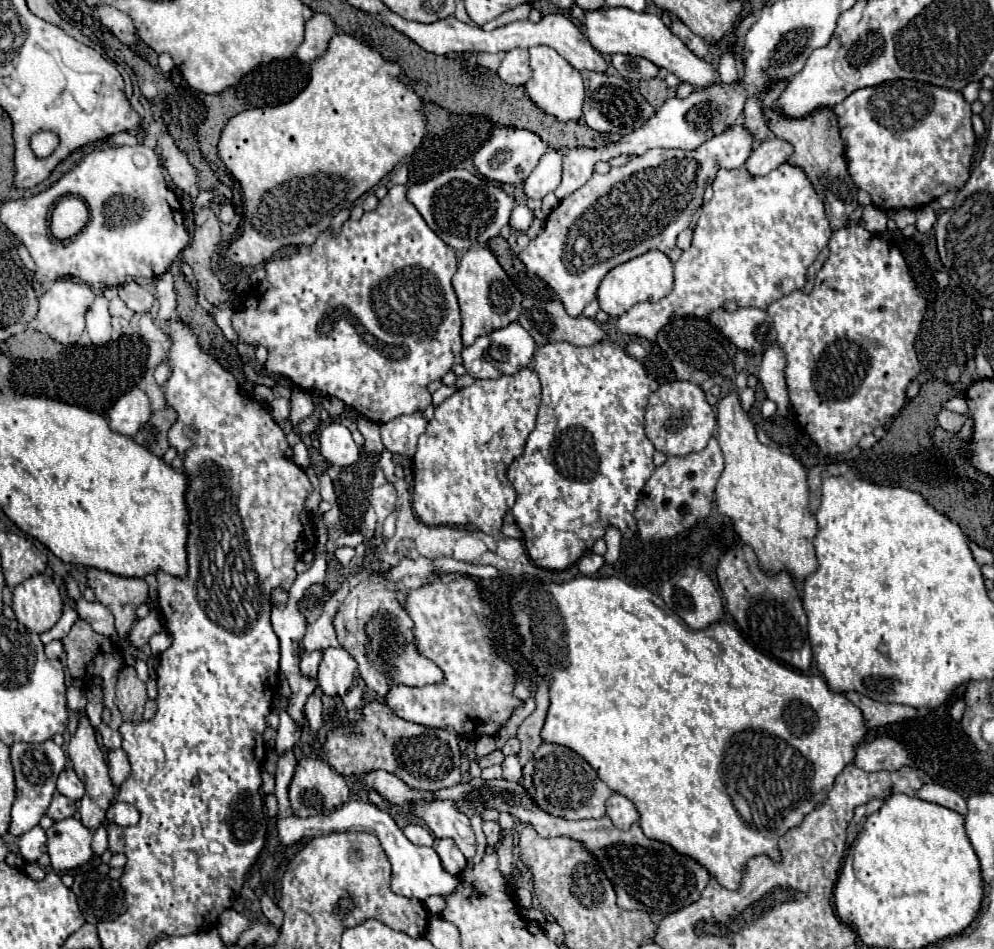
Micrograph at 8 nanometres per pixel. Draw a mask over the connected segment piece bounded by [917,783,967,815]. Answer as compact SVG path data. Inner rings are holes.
M927 783L927 785L923 785L923 787L919 789L917 797L923 799L923 801L939 803L939 805L943 805L943 807L947 807L947 809L953 809L953 811L961 813L961 815L967 815L967 803L965 803L965 799L963 799L957 791L951 791L951 789L943 787L943 785Z

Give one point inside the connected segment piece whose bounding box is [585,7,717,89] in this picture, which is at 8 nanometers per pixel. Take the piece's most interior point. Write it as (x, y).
(610, 30)

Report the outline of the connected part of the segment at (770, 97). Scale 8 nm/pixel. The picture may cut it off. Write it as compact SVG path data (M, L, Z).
M781 81L777 83L771 91L763 93L761 95L761 101L763 101L763 109L765 109L765 115L767 115L767 123L769 123L769 129L781 137L781 139L787 139L789 143L793 143L795 147L795 153L793 157L789 159L791 165L797 165L801 167L807 177L811 179L817 195L823 199L823 201L843 201L845 203L845 209L849 207L849 211L853 213L855 207L859 205L857 203L857 185L851 181L849 173L847 173L847 163L843 159L841 153L845 153L845 147L839 139L839 129L837 129L837 119L833 115L831 109L817 109L813 115L809 115L807 119L785 119L781 117L779 113L771 111L769 107L773 105L773 101L781 95L781 91L785 89L787 81Z

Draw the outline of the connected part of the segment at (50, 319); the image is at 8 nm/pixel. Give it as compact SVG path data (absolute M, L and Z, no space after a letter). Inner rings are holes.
M55 281L41 297L39 297L39 319L45 323L45 331L51 335L53 341L63 345L75 345L81 341L85 331L85 313L89 305L93 303L95 293L85 283L73 283L73 281Z

